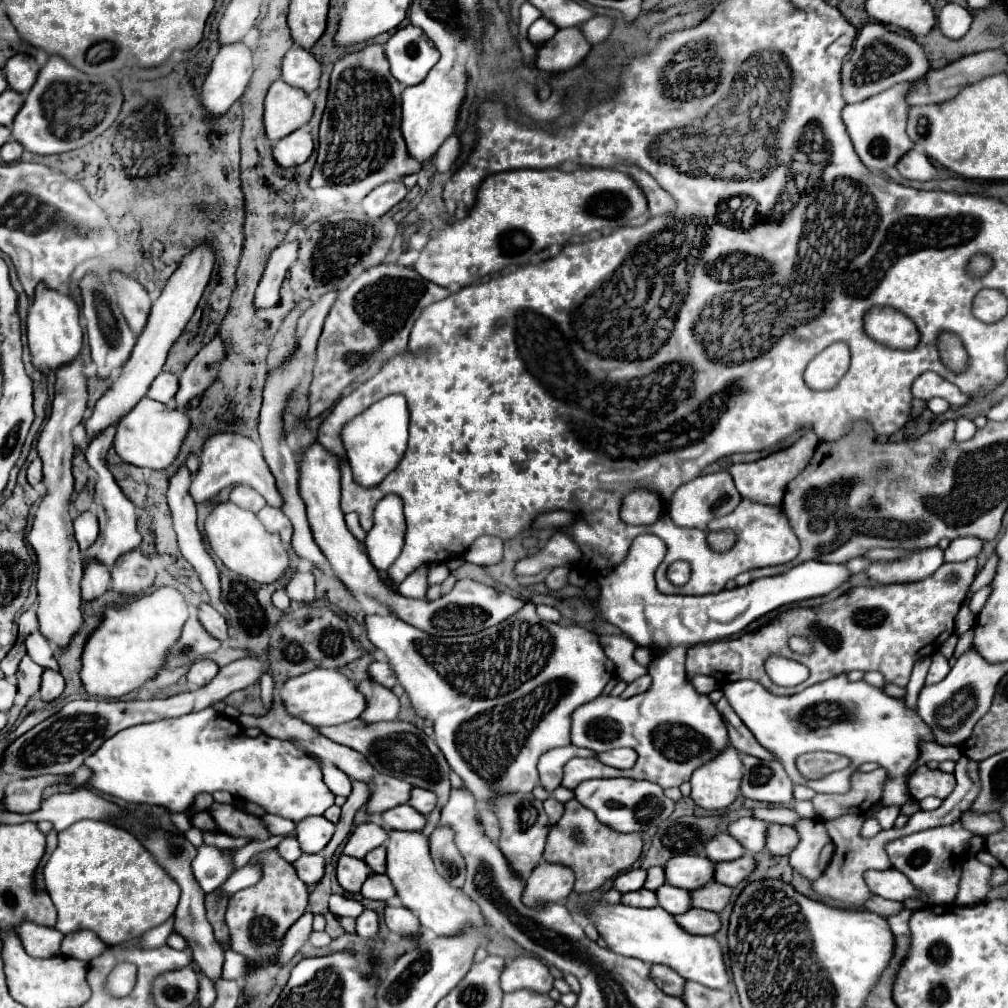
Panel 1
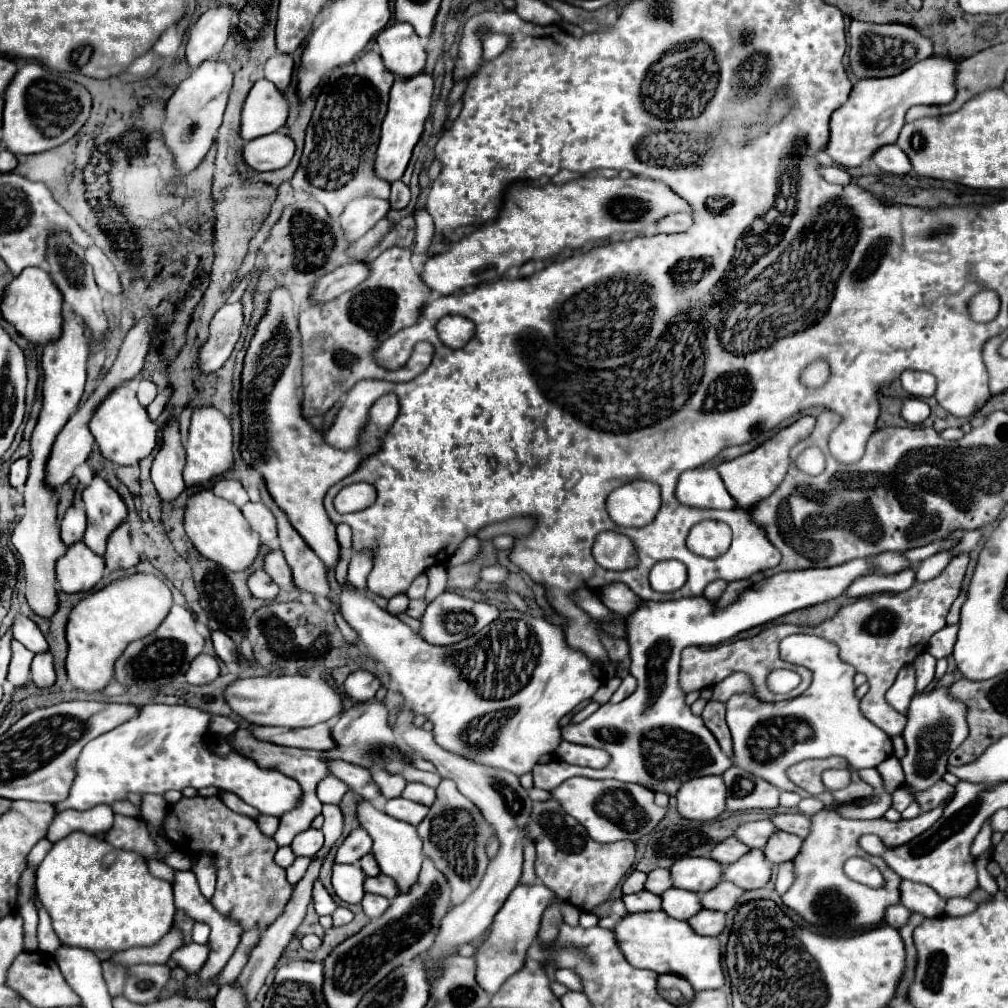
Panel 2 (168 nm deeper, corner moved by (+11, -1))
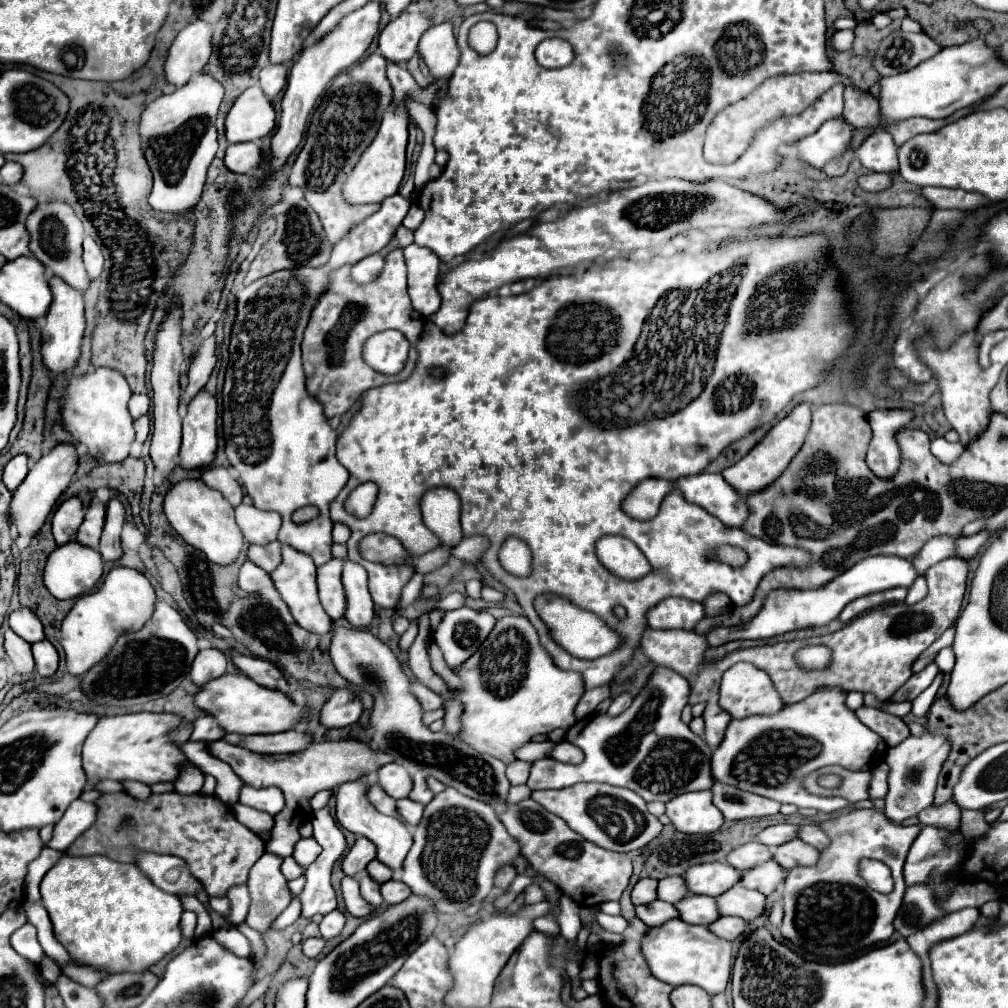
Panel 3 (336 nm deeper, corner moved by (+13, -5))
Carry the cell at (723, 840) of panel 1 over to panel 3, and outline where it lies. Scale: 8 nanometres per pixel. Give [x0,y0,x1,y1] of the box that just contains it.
[725,842,773,872]

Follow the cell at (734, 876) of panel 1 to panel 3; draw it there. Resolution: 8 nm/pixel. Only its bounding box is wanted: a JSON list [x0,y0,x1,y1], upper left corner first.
[741,860,785,896]

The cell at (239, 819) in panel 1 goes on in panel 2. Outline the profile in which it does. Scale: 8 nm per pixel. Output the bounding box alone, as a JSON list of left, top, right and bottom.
[163,796,293,930]

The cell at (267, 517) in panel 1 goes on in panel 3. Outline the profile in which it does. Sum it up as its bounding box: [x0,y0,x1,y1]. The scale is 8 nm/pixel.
[235,504,281,544]

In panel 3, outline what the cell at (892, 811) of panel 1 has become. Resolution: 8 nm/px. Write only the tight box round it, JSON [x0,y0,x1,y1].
[869,764,887,800]

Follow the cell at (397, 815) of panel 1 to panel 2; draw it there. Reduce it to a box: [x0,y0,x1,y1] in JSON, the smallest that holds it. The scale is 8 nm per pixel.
[385,796,427,826]

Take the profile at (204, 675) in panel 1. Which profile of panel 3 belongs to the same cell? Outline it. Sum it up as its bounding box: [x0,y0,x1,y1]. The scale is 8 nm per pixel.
[191,648,227,686]

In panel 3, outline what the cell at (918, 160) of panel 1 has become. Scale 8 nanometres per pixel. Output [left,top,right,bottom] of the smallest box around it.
[857,132,899,174]

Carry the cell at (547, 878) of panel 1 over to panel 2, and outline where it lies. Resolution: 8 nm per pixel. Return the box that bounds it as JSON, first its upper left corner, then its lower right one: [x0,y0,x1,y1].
[475,884,553,996]

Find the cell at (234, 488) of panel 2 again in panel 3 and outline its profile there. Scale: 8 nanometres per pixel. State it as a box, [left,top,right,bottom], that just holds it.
[201,468,243,506]

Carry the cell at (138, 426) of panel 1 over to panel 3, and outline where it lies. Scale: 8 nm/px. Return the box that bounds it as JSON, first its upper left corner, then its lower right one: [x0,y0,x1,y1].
[61,368,135,464]

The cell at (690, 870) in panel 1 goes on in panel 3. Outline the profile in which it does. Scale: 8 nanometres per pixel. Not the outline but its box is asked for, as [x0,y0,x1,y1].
[683,862,741,896]

